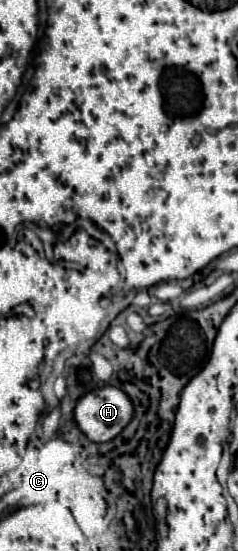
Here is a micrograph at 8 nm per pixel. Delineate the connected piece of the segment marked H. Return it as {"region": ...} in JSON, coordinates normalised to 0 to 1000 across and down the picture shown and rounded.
{"region":[[[445,699],[361,713],[328,728],[311,757],[378,800],[445,804],[555,764],[563,735],[513,706]]]}

